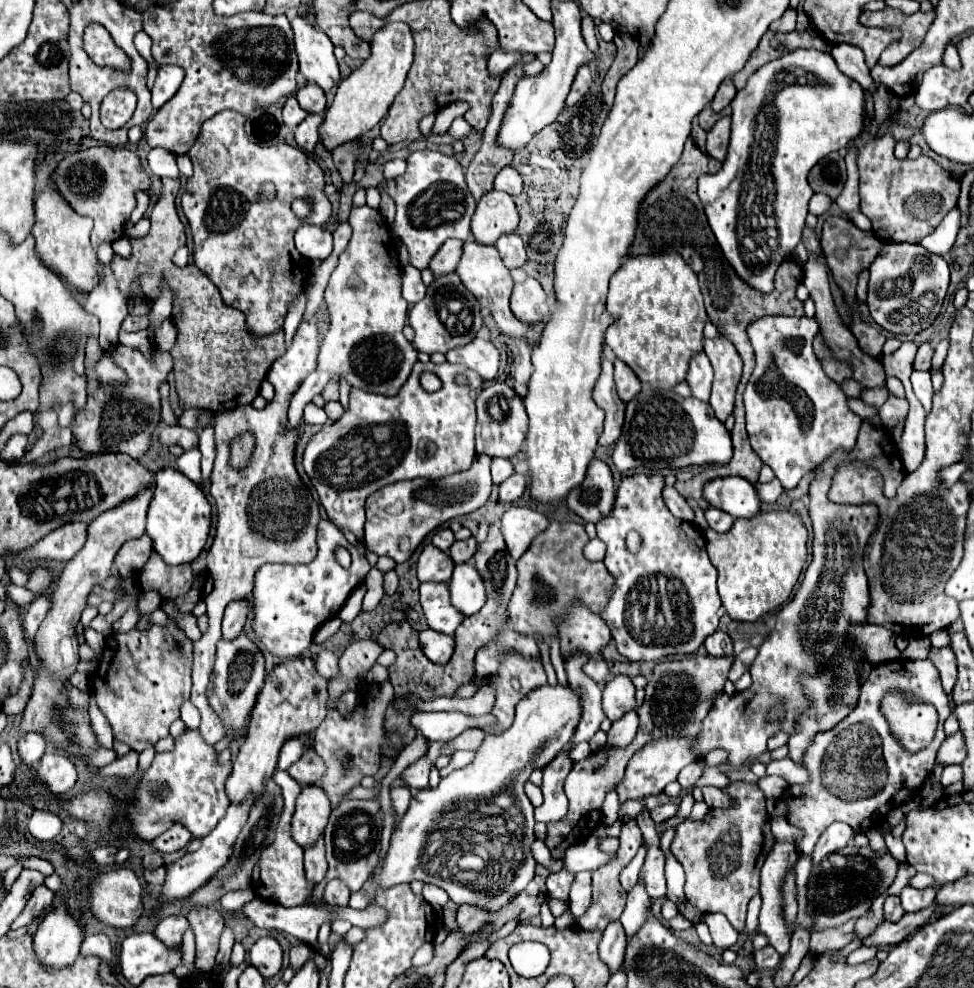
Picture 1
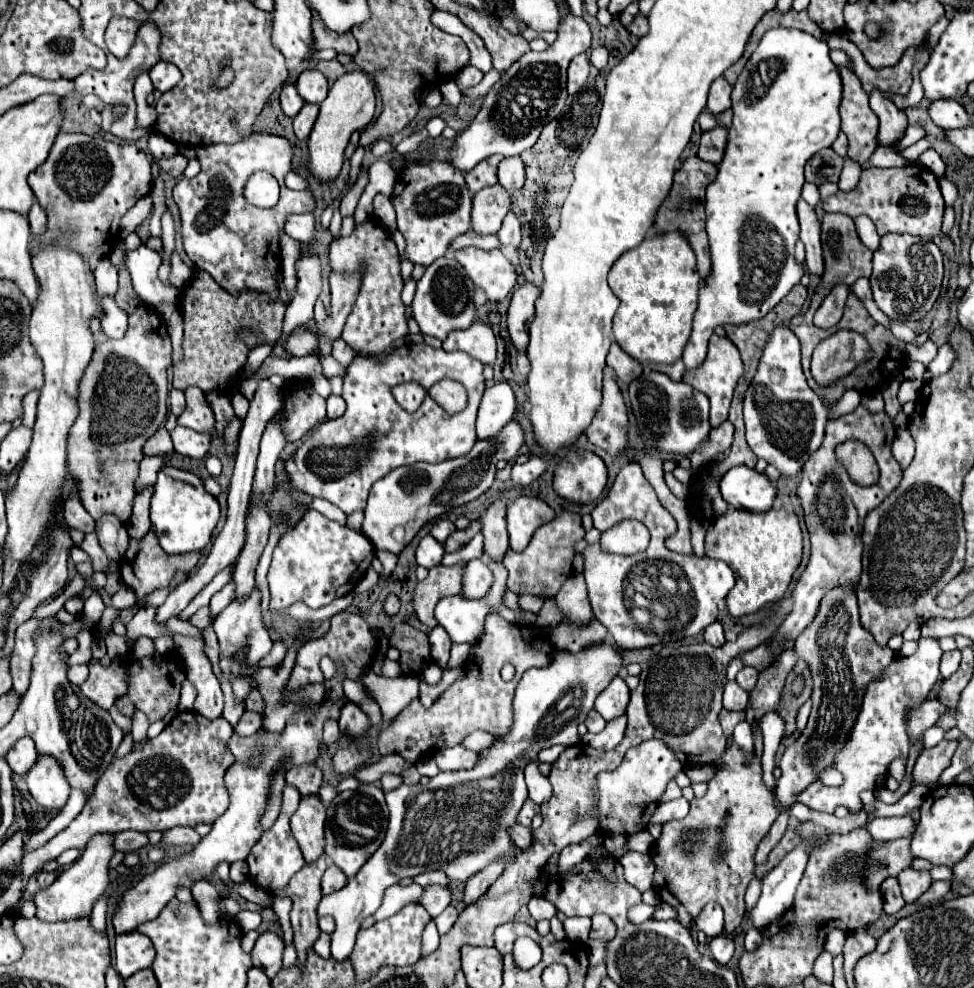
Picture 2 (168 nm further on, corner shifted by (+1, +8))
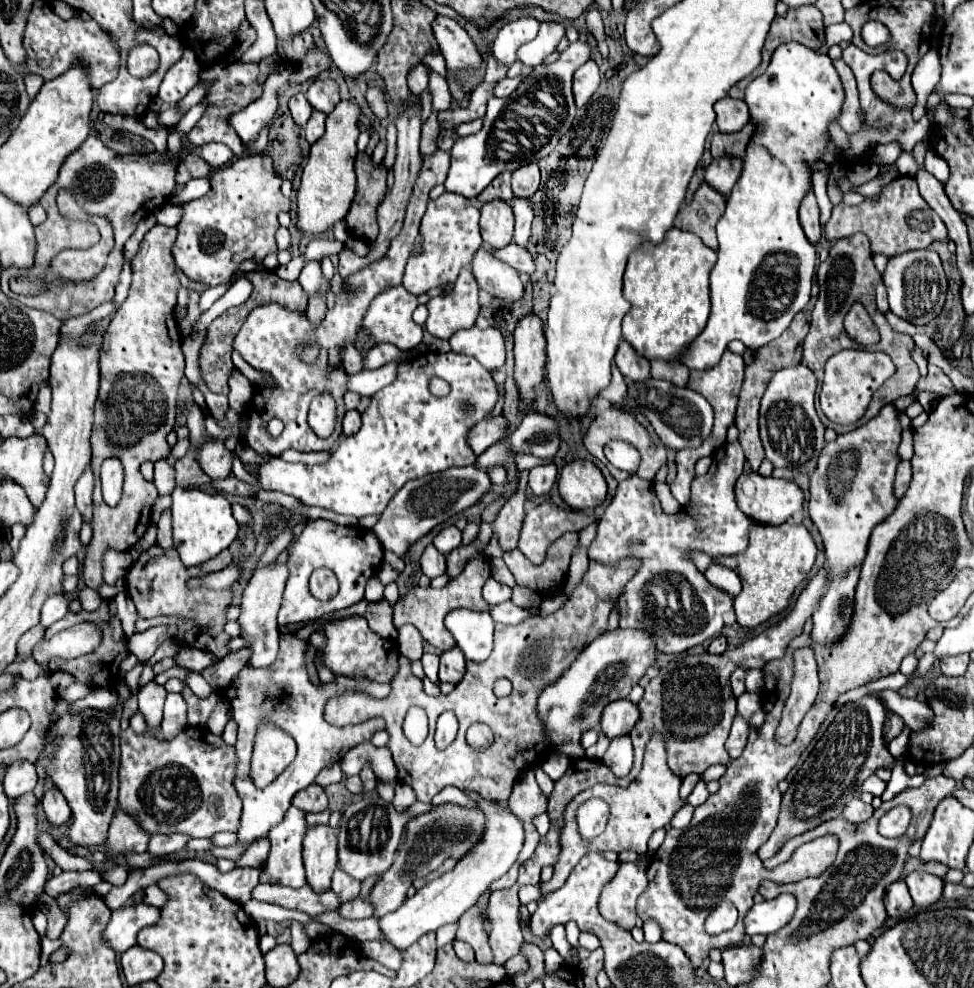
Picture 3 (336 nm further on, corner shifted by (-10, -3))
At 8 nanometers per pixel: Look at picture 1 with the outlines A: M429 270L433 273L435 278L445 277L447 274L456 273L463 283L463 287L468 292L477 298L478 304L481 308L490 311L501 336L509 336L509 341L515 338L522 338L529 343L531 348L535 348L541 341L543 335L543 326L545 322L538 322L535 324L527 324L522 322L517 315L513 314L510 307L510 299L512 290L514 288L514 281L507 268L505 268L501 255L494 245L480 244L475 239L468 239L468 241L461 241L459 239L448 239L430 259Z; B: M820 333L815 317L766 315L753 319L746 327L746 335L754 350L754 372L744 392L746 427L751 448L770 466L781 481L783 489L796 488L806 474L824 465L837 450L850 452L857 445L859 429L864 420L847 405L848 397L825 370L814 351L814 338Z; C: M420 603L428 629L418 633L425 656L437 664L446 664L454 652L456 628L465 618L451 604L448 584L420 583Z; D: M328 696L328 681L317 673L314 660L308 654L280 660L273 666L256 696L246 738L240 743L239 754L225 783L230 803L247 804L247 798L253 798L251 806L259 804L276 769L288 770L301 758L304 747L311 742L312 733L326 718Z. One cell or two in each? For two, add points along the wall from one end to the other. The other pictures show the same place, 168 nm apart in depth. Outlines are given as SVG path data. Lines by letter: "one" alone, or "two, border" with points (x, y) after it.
A: two, border (464, 241), (456, 265), (456, 272)
B: one
C: two, border (428, 629), (432, 628), (454, 636)
D: two, border (310, 736), (306, 734), (290, 738), (280, 748), (276, 764), (277, 768)

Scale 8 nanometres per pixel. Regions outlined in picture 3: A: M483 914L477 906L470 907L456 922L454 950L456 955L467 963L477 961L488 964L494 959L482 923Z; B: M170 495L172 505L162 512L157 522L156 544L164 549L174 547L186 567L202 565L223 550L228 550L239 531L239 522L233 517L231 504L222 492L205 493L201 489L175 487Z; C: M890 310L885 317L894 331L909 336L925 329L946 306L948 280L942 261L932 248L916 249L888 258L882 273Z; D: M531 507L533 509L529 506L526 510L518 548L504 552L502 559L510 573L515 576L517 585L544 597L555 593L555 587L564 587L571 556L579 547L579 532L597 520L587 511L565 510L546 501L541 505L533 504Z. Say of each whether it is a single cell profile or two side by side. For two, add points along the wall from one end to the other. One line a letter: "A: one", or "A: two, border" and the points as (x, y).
A: two, border (455, 940), (466, 942), (472, 948), (473, 956), (476, 960)
B: two, border (170, 508), (172, 527), (173, 546)
C: two, border (889, 310), (896, 316), (908, 320), (919, 330)
D: two, border (578, 532), (565, 532), (546, 550), (544, 558), (539, 563), (534, 563), (517, 548)

